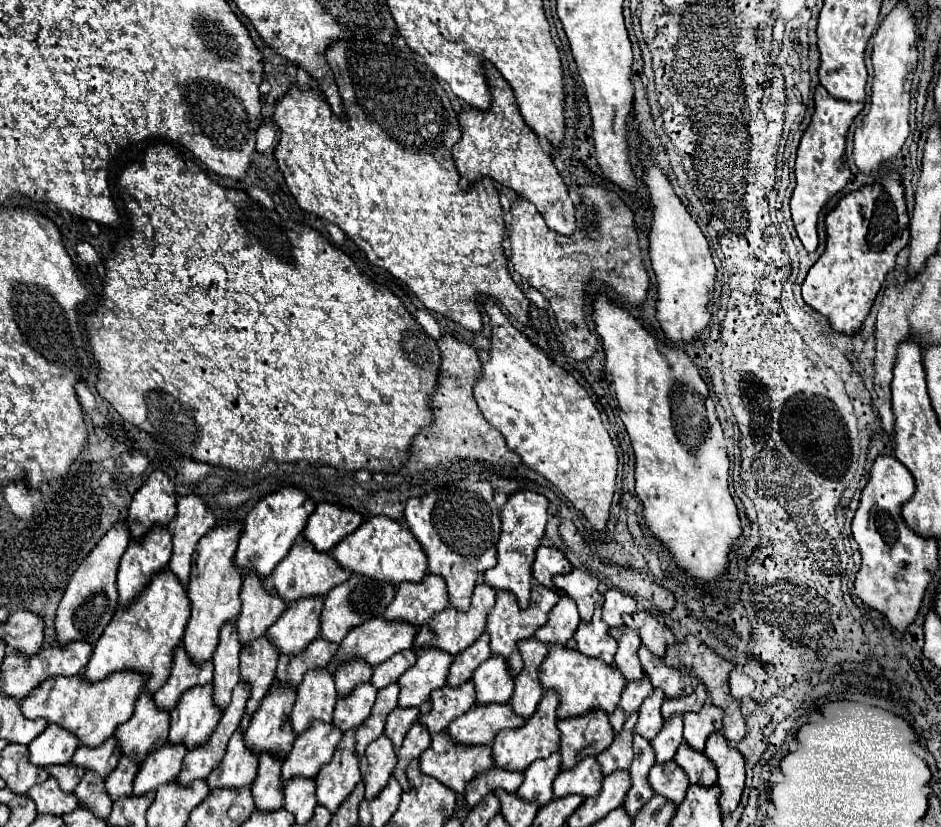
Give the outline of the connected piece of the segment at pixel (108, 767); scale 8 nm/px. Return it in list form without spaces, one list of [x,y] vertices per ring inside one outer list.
[[[112,737],[98,745],[96,749],[88,749],[88,745],[80,745],[72,757],[72,763],[84,769],[94,769],[102,777],[108,777],[110,771],[118,765],[120,753],[116,753],[116,741]]]

